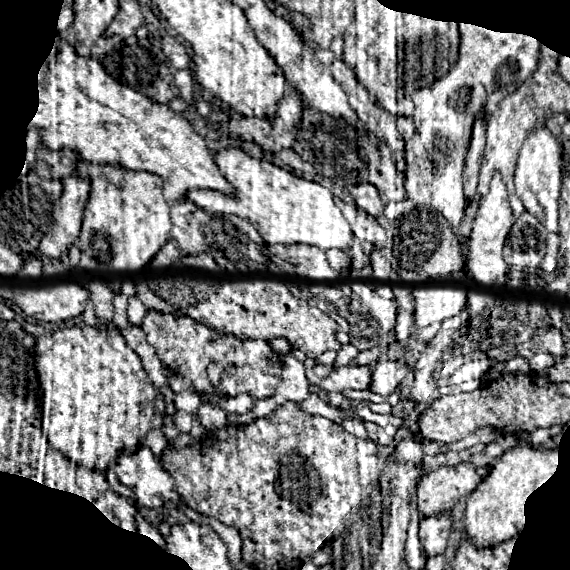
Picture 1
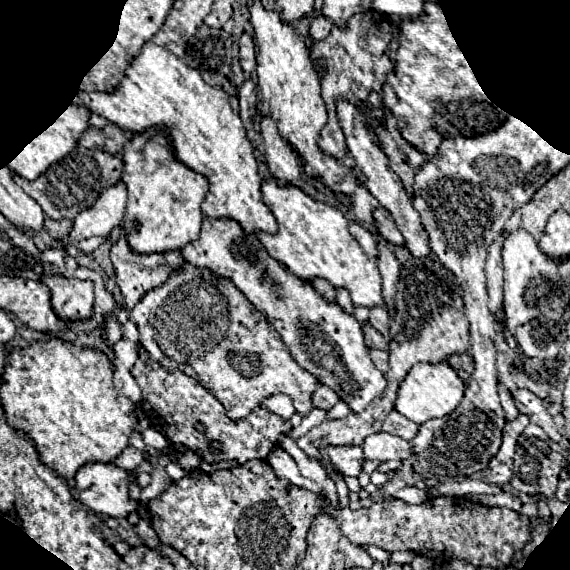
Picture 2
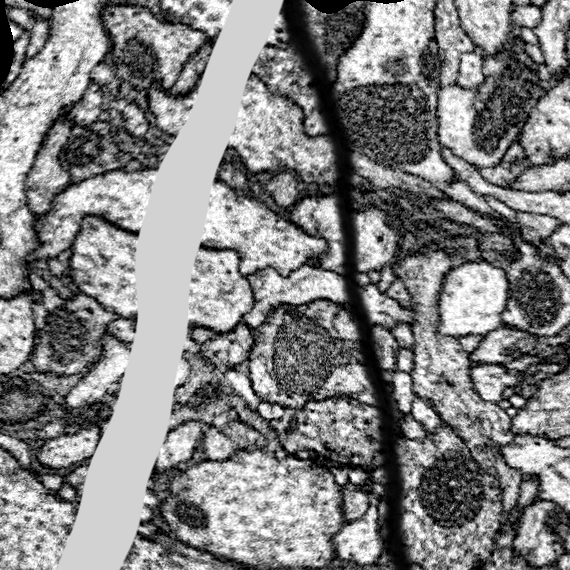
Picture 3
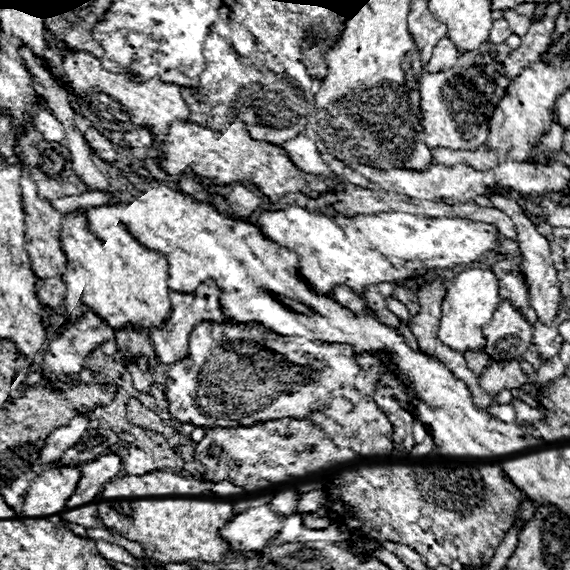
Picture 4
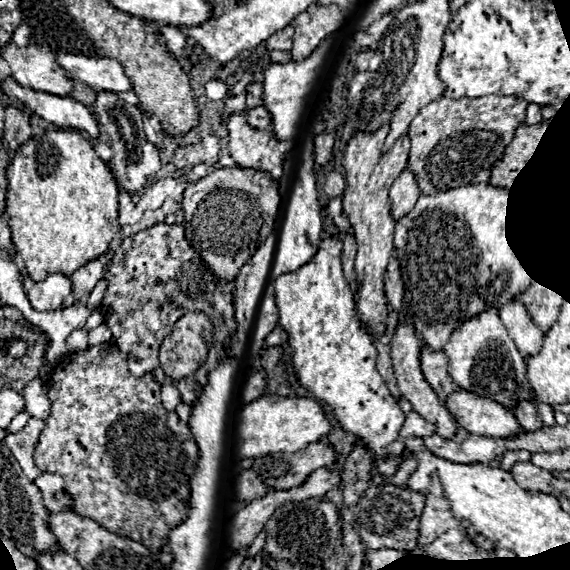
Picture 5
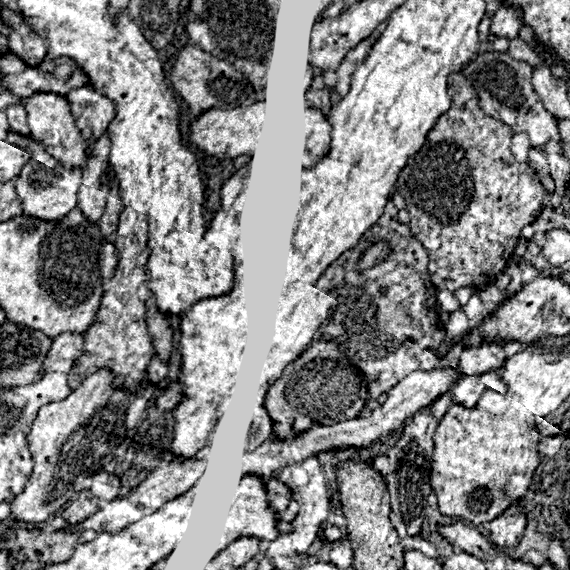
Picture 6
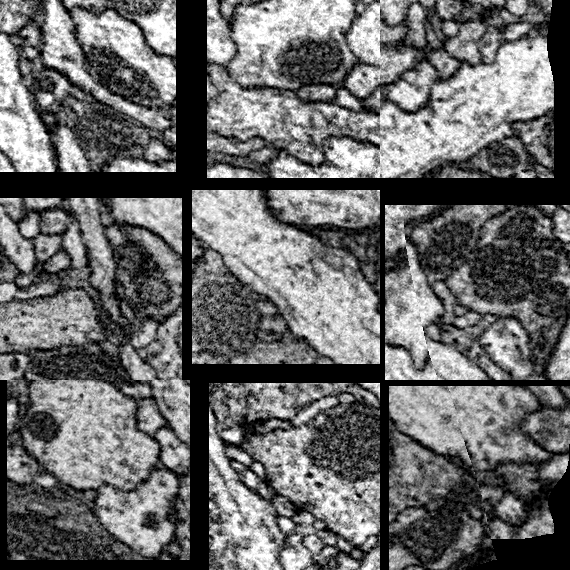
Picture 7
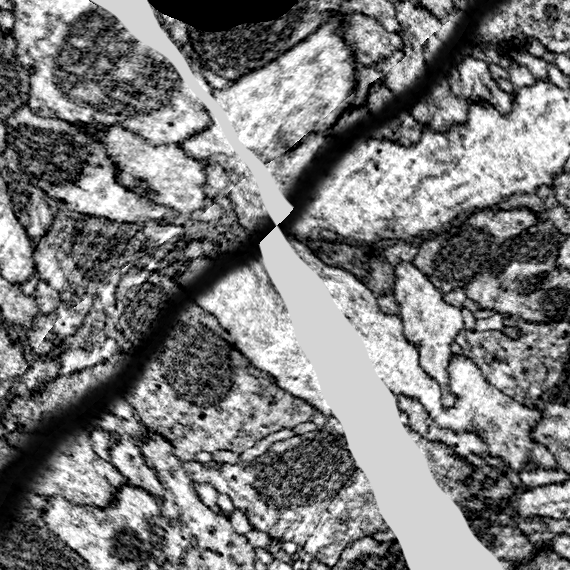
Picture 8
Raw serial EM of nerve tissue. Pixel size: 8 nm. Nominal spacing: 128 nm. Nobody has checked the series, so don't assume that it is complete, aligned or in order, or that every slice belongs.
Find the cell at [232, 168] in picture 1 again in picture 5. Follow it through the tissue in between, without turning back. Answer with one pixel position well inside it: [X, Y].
[334, 356]

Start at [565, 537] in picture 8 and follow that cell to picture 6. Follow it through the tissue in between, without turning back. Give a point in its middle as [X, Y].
[504, 24]

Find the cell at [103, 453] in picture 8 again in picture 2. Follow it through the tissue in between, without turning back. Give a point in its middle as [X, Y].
[132, 457]

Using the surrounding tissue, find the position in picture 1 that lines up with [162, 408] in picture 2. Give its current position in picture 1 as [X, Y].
[175, 363]

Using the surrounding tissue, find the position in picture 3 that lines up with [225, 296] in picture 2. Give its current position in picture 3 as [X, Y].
[306, 314]

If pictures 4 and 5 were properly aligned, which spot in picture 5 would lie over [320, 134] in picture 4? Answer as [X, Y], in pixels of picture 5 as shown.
[421, 219]

